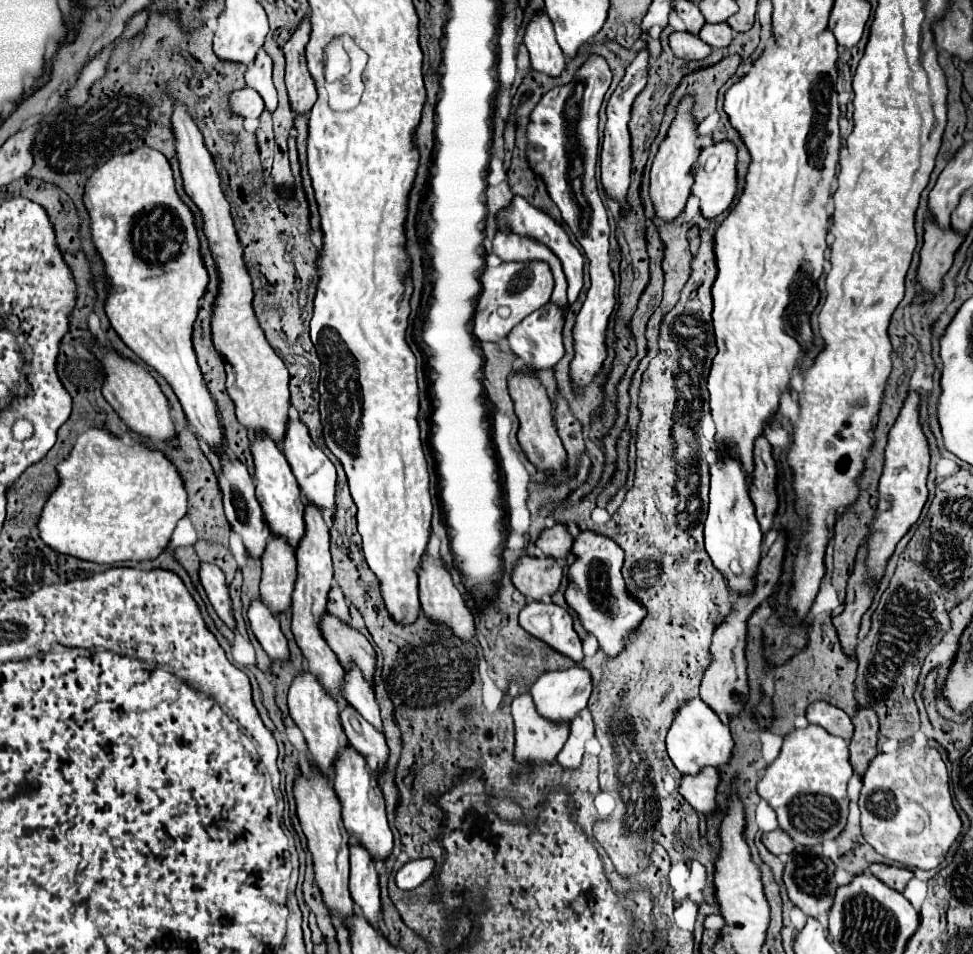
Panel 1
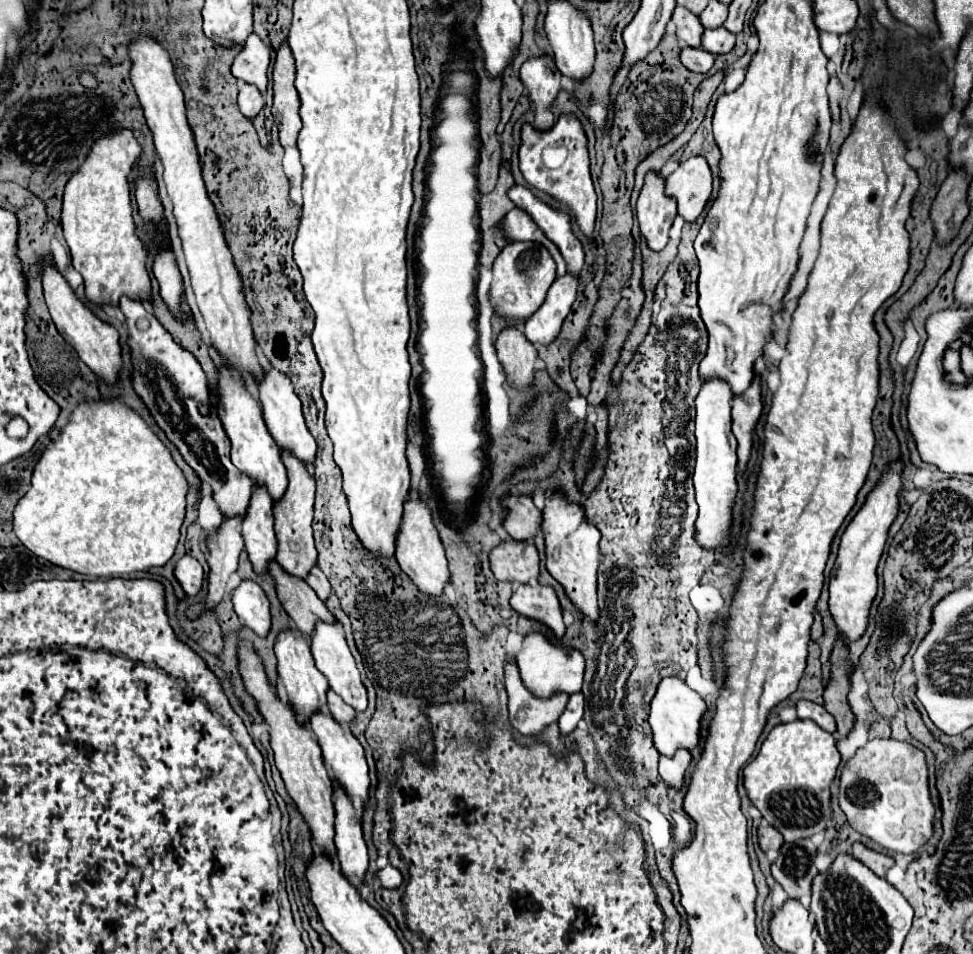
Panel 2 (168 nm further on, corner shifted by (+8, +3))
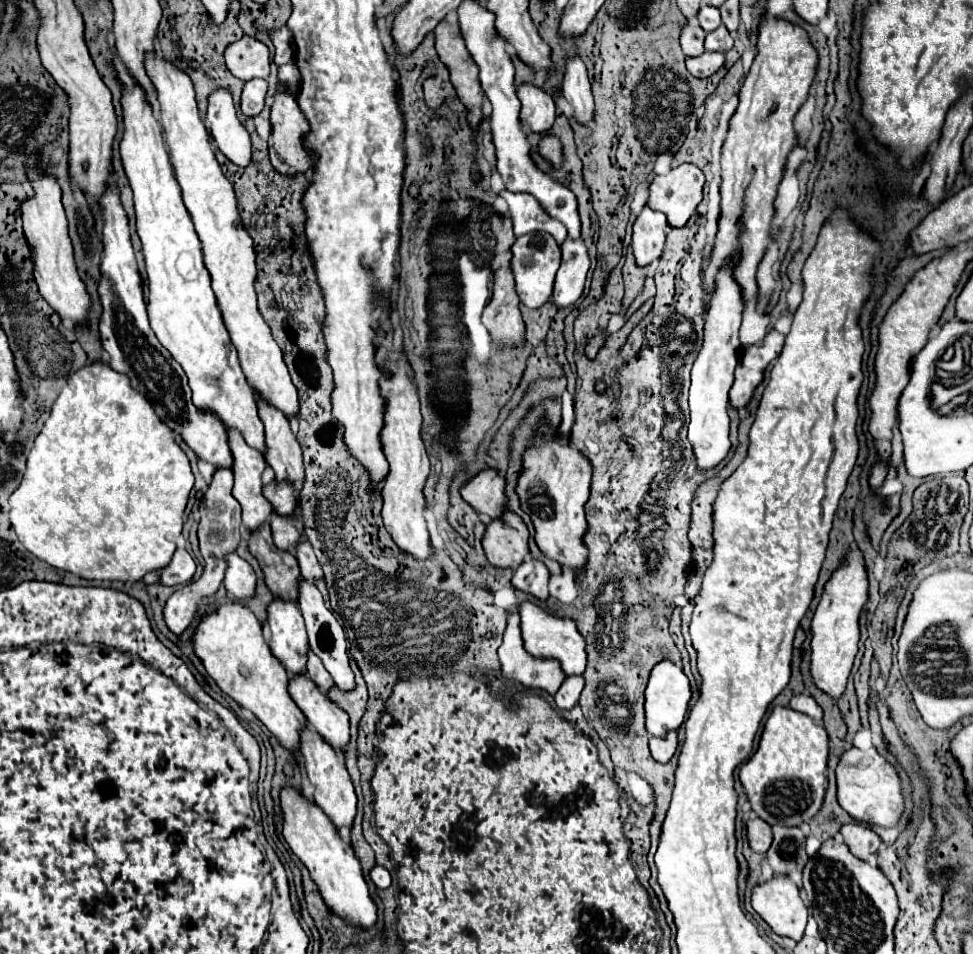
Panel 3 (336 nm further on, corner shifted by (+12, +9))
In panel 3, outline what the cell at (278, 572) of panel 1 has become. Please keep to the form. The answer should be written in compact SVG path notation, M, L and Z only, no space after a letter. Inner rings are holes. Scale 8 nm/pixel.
M228 430L228 444L234 454L232 496L242 506L242 528L250 534L262 526L272 512L272 504L262 494L262 472L266 460L258 450L250 448L236 430Z

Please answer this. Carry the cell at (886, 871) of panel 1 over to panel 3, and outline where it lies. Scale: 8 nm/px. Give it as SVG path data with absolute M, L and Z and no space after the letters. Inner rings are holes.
M846 824L842 826L840 834L848 844L850 852L860 860L868 860L870 856L874 856L882 844L880 836L872 828L862 824Z

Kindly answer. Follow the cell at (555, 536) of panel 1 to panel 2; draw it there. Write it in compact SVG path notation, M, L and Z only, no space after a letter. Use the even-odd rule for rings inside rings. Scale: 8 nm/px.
M502 496L502 508L506 510L502 518L504 530L514 540L532 540L536 532L540 532L542 512L534 506L528 496Z

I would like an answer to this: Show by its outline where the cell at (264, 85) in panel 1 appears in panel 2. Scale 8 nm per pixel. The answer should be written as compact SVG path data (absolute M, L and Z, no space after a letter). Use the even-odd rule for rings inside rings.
M250 34L232 62L232 76L248 84L254 84L262 92L266 92L268 64L270 64L270 48L256 34Z

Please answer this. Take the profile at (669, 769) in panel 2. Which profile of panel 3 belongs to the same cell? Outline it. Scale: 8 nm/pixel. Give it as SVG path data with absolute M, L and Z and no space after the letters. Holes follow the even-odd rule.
M670 732L666 740L650 738L650 752L652 752L652 758L656 762L662 762L662 764L670 762L670 758L676 752L676 748L678 748L678 736L676 736L676 732Z

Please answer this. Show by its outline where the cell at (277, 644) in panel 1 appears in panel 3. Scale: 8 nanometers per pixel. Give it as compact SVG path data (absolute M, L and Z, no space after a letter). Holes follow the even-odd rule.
M228 554L228 570L224 578L224 586L228 594L236 600L250 600L256 596L256 574L252 566L242 560L238 554Z

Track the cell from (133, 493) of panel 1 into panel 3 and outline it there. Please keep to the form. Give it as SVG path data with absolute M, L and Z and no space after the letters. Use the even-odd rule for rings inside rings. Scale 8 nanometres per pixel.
M96 362L96 364L90 364L90 366L74 372L68 378L66 388L54 402L50 418L46 420L42 432L34 440L34 446L28 454L28 466L26 466L24 478L22 478L20 486L14 490L14 494L10 496L10 522L16 530L18 540L26 546L26 550L30 550L36 558L40 558L56 568L74 572L88 580L122 580L122 582L140 580L146 572L168 566L168 562L176 550L174 538L182 532L182 514L184 514L192 486L194 486L194 474L190 470L190 462L188 462L186 454L180 450L180 446L174 442L172 430L160 422L160 418L154 414L154 408L150 406L150 402L142 394L138 394L130 388L130 380L124 374L118 374L112 368L108 368L106 364Z

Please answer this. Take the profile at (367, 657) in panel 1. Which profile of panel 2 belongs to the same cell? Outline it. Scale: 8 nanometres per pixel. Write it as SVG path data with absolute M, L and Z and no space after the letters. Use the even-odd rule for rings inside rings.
M270 560L268 572L276 582L278 600L304 636L310 636L310 630L314 630L314 622L318 622L318 618L330 618L332 622L336 622L326 604L302 578L286 574L276 560Z

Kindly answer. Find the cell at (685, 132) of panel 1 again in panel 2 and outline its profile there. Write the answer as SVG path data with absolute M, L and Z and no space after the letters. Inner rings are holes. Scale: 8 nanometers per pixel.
M650 172L646 176L646 184L640 192L636 212L640 232L646 238L648 248L660 252L668 242L668 230L676 218L676 206L672 198L666 198L664 178L658 172Z

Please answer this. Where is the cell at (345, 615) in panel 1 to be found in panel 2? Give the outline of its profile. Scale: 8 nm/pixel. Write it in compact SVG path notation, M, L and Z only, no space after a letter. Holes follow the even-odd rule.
M314 566L314 568L310 570L310 574L306 576L306 582L308 582L308 586L310 586L310 588L312 588L316 594L318 594L318 598L326 602L328 594L332 592L332 588L330 588L328 578L324 576L324 572L322 572L318 566Z

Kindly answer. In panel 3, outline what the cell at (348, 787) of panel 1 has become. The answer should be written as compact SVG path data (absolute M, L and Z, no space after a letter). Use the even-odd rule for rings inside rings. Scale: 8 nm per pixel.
M296 676L290 680L290 696L304 712L308 726L316 730L326 744L330 744L340 756L350 742L348 714L338 708L326 694L322 694L308 676Z

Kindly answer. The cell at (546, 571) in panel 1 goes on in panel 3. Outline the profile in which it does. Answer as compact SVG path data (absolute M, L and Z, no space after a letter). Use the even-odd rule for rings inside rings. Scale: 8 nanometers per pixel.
M512 510L486 526L482 538L486 560L498 568L518 568L528 558L528 528Z

